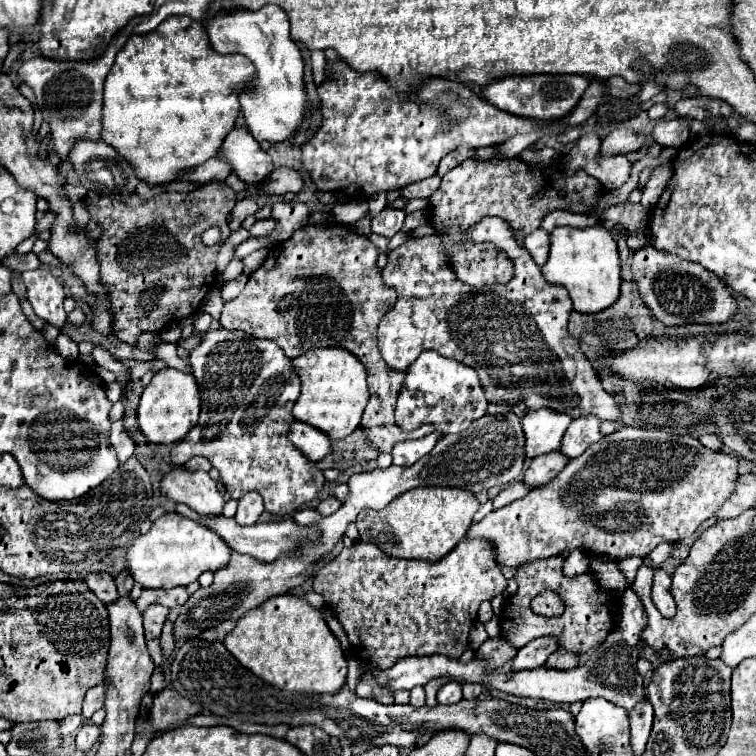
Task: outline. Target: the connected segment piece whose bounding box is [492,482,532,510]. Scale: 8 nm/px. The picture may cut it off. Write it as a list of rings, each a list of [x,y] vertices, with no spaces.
[[[512,482],[512,484],[508,484],[494,500],[492,500],[492,504],[494,504],[494,510],[498,510],[498,508],[504,508],[504,506],[508,506],[508,504],[512,504],[514,500],[520,500],[520,498],[524,498],[528,492],[530,492],[532,488],[528,488],[528,484],[524,484],[524,482]]]

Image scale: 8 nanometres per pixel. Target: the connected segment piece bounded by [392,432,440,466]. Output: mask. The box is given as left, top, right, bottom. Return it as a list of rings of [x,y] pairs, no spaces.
[[[432,432],[424,438],[418,438],[418,440],[402,440],[394,446],[392,450],[392,460],[394,464],[398,466],[408,466],[408,464],[414,464],[418,458],[422,458],[424,454],[428,454],[434,444],[438,442],[438,432]]]

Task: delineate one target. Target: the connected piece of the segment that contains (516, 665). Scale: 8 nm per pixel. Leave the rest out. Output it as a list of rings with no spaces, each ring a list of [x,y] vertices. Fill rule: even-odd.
[[[536,638],[532,642],[528,642],[526,646],[522,646],[518,650],[518,654],[512,658],[512,672],[520,672],[520,670],[534,670],[540,668],[546,658],[554,652],[554,640],[546,640],[546,638]]]

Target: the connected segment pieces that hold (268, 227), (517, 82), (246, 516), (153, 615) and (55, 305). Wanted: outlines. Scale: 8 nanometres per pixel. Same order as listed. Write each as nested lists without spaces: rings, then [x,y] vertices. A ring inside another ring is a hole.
[[[264,218],[264,220],[258,220],[250,228],[250,236],[268,236],[272,230],[276,230],[276,220],[274,218]]]
[[[534,74],[534,76],[504,76],[500,80],[490,80],[488,84],[480,86],[480,90],[482,96],[500,110],[512,112],[516,116],[534,118],[534,120],[554,120],[570,112],[570,108],[580,100],[588,84],[590,84],[588,76]]]
[[[248,492],[246,496],[242,496],[238,500],[238,512],[236,512],[236,522],[242,524],[242,526],[250,526],[250,524],[256,524],[260,514],[264,512],[264,506],[262,506],[262,496],[258,496],[256,492]]]
[[[150,604],[144,610],[144,630],[146,630],[146,640],[158,638],[164,626],[164,620],[168,616],[168,608],[162,604]]]
[[[42,266],[32,272],[22,272],[22,280],[36,316],[56,328],[62,328],[66,322],[66,312],[62,306],[66,292],[60,278],[52,276],[50,270]]]

